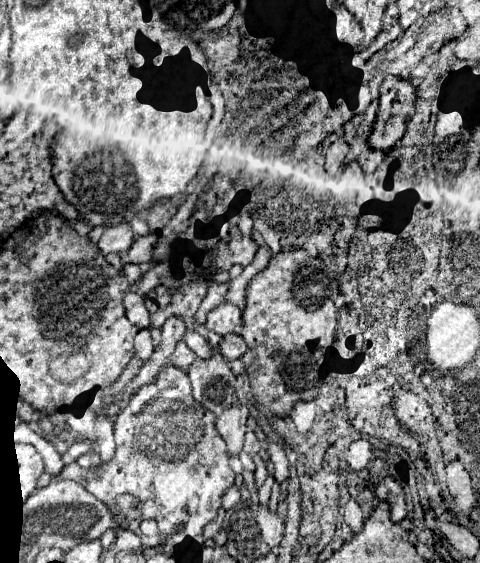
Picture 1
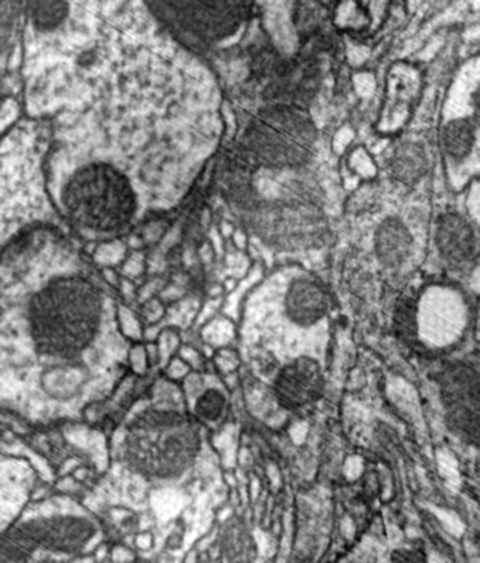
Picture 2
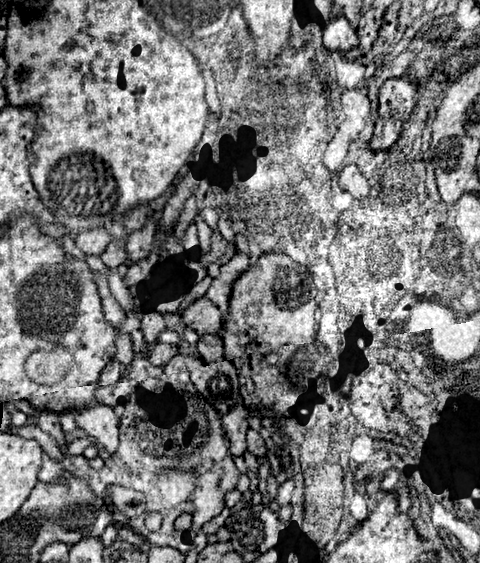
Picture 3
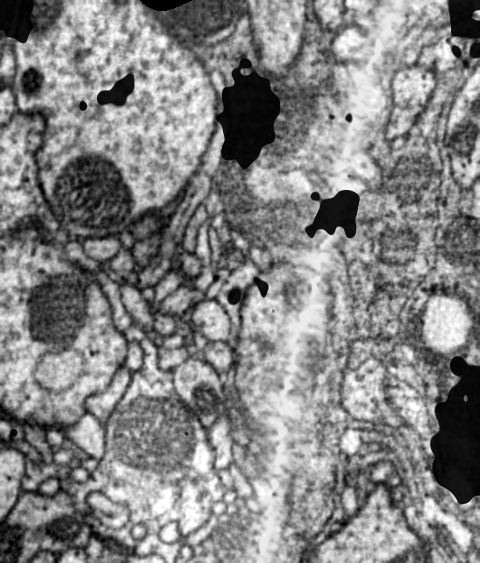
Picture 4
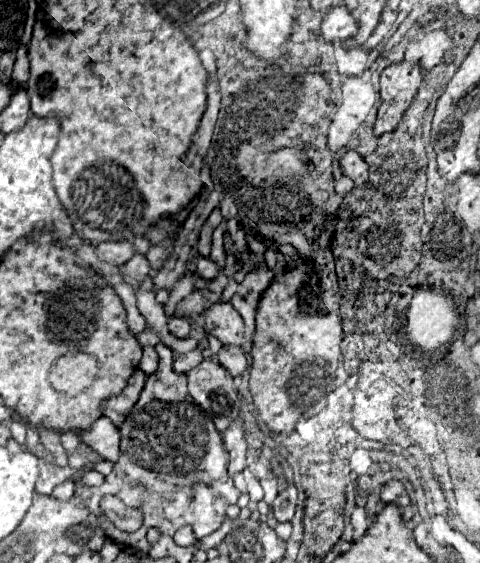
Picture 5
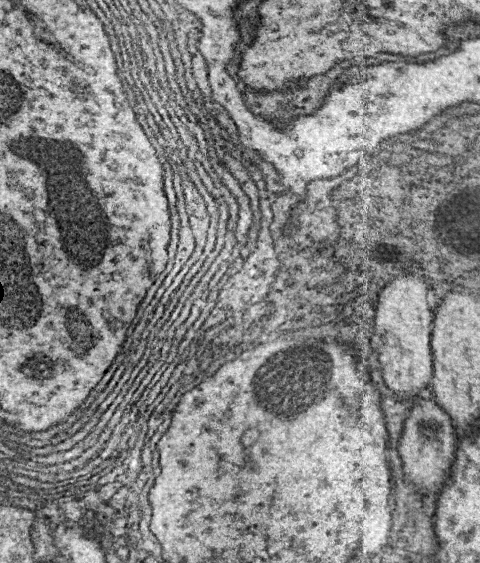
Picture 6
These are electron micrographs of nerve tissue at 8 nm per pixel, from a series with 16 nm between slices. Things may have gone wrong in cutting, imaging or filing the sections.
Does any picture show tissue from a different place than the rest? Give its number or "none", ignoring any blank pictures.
6

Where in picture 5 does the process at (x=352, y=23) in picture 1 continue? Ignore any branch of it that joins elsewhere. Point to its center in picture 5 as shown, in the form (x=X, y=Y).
(x=339, y=25)

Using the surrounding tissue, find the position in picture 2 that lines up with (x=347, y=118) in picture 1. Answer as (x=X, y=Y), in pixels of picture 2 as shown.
(x=353, y=104)

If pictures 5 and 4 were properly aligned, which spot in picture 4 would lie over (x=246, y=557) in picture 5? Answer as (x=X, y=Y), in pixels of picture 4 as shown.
(x=234, y=554)

